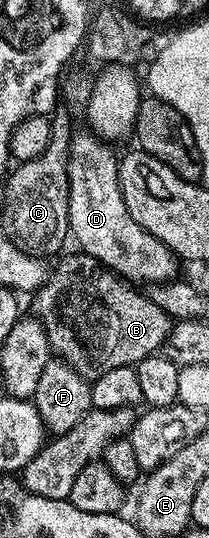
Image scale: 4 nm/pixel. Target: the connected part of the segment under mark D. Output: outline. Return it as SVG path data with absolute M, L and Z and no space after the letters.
M77 130L70 141L70 157L68 158L68 229L71 238L76 238L76 243L81 252L103 263L107 270L131 281L133 284L147 285L149 283L167 283L175 280L178 275L178 259L172 250L158 237L154 237L134 217L130 217L130 209L126 209L126 201L122 195L118 181L117 152L112 152L113 144L100 138L91 130Z

